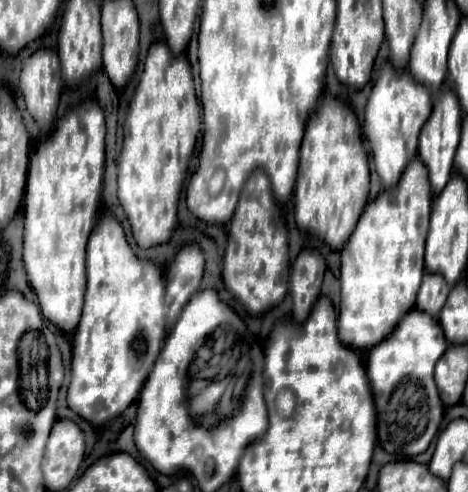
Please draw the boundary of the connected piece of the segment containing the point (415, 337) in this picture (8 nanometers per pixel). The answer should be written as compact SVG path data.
M413 309L381 345L375 345L367 353L367 375L377 407L377 435L381 447L391 453L393 459L423 453L441 425L445 407L433 381L433 369L445 349L447 341L441 333L441 325L437 325L433 317L425 317L425 313Z

